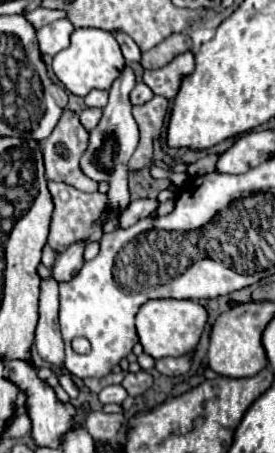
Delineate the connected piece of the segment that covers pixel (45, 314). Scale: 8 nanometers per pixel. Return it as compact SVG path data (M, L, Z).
M51 277L41 281L41 301L39 301L39 323L35 331L35 347L43 361L53 367L63 369L65 353L63 353L63 339L59 333L57 323L57 309L59 309L59 285Z

